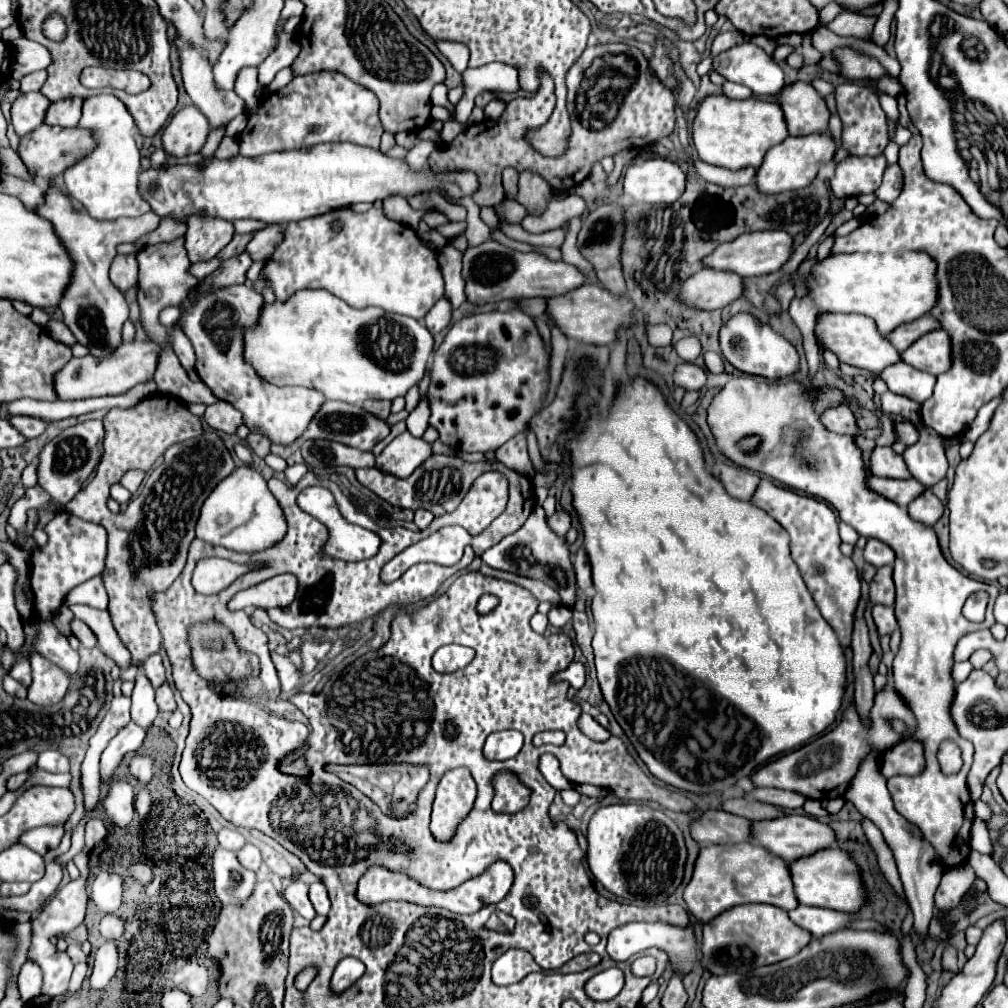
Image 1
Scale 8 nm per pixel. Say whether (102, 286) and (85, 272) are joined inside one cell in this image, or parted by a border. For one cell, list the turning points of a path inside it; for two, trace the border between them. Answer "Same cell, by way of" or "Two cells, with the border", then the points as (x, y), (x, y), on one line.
Same cell, by way of (98, 280)

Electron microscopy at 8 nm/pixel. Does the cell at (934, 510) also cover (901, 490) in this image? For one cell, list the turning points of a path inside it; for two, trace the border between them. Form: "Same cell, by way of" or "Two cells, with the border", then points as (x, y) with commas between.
Two cells, with the border (907, 508), (907, 506), (910, 505), (910, 503), (912, 503), (912, 501), (914, 501), (916, 497), (919, 497), (922, 493), (925, 493), (927, 488)

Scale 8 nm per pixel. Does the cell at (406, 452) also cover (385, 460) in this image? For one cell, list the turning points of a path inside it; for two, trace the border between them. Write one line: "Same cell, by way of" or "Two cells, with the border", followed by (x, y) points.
Same cell, by way of (393, 450)

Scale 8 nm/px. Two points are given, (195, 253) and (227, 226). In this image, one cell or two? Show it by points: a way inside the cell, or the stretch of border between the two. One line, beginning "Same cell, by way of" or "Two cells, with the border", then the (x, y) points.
Same cell, by way of (211, 238)

